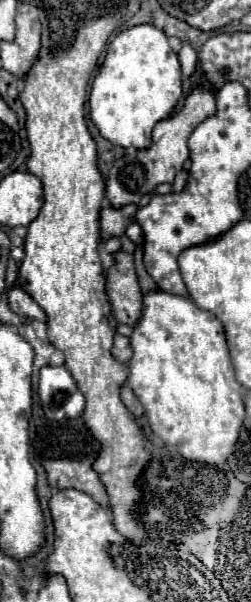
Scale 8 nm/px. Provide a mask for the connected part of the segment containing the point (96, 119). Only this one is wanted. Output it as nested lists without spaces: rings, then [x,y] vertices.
[[[135,25],[109,43],[105,61],[91,85],[91,119],[113,145],[149,149],[155,123],[173,113],[181,95],[181,67],[177,53],[167,43],[167,35],[153,25]]]

